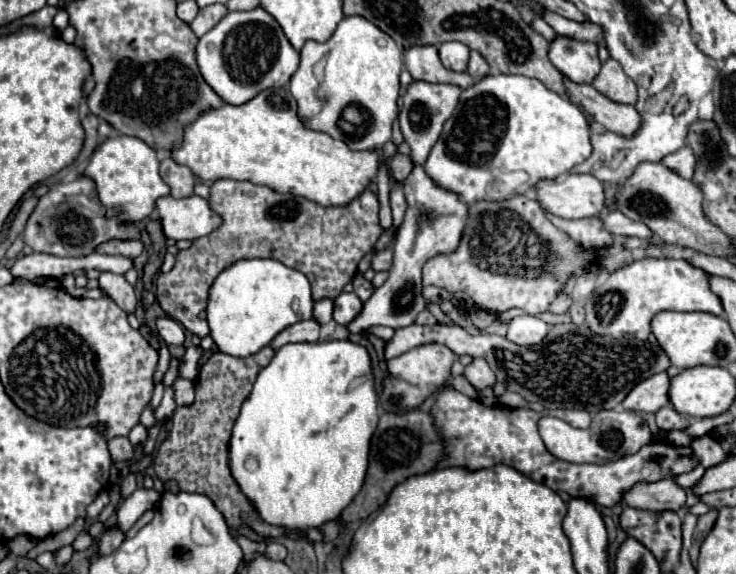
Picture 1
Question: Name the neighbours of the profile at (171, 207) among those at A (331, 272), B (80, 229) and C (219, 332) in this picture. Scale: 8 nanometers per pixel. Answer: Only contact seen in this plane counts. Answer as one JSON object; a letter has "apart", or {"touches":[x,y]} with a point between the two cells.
{"A":{"touches":[217,226]},"B":"apart","C":"apart"}

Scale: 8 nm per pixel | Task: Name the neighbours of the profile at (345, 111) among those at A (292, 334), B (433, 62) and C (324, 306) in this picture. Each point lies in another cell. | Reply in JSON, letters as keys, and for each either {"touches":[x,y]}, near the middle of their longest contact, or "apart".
{"A":"apart","B":{"touches":[402,58]},"C":"apart"}

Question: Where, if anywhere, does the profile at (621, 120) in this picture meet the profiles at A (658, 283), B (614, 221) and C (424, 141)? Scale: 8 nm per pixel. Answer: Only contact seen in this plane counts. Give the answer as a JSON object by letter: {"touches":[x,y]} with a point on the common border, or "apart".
{"A":"apart","B":"apart","C":"apart"}

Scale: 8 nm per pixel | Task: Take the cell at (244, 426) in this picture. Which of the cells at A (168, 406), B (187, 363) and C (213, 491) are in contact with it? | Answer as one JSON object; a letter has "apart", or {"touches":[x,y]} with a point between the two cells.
{"A":"apart","B":"apart","C":{"touches":[228,459]}}

